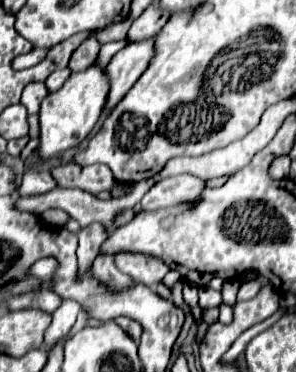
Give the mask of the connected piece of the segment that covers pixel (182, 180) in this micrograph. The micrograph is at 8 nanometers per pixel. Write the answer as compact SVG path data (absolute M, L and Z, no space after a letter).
M181 174L173 178L165 178L157 182L141 200L143 210L157 210L177 204L189 204L193 202L201 192L205 184L201 178L195 178L191 174Z

